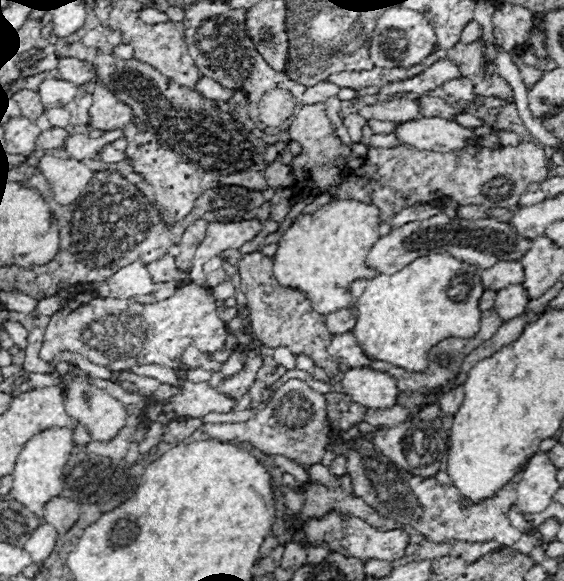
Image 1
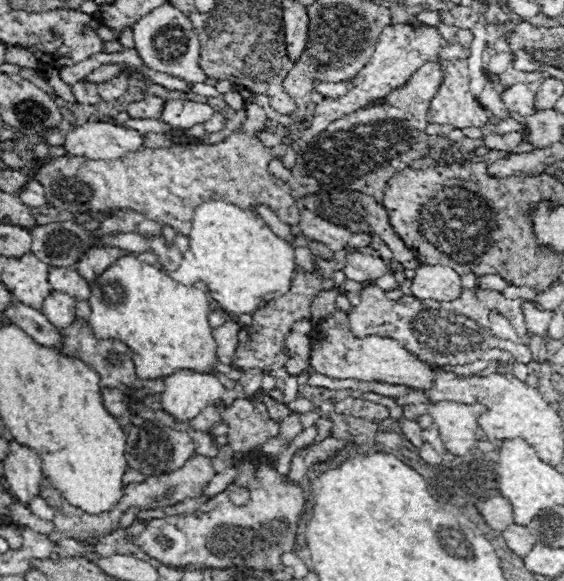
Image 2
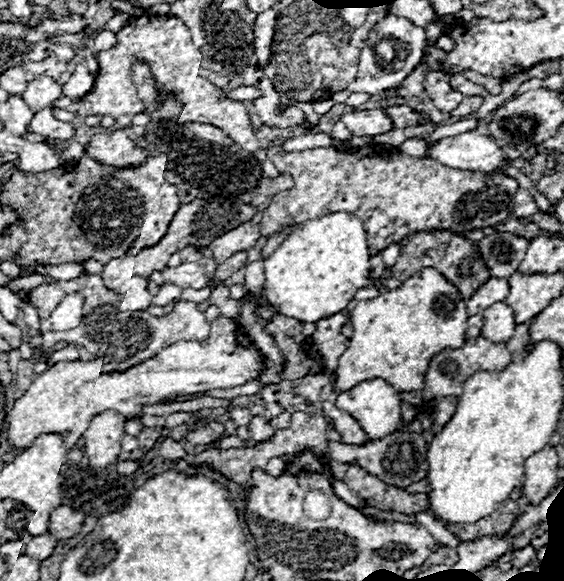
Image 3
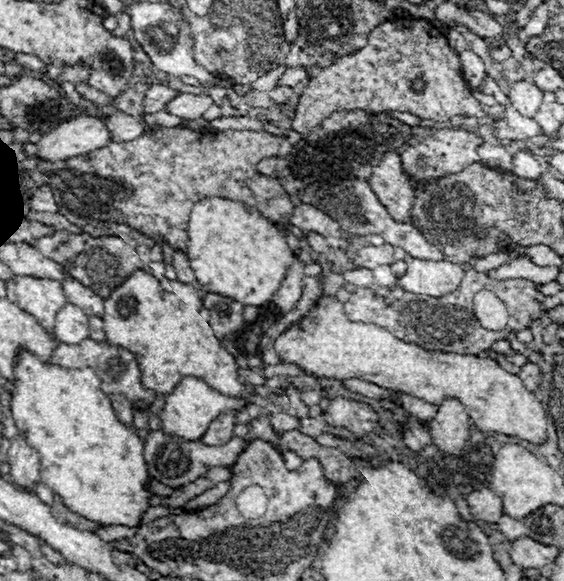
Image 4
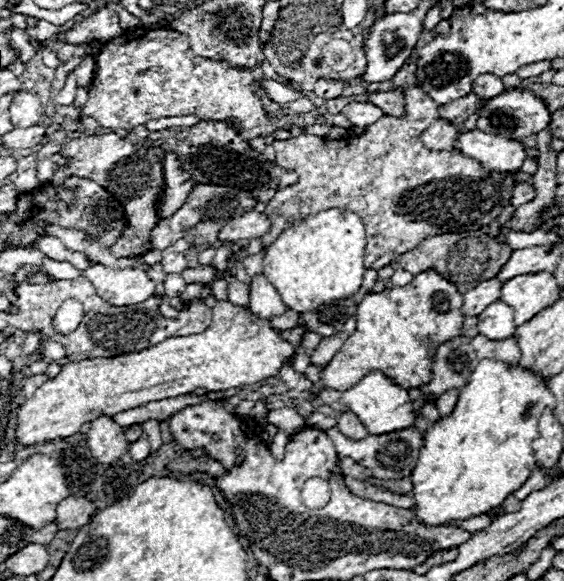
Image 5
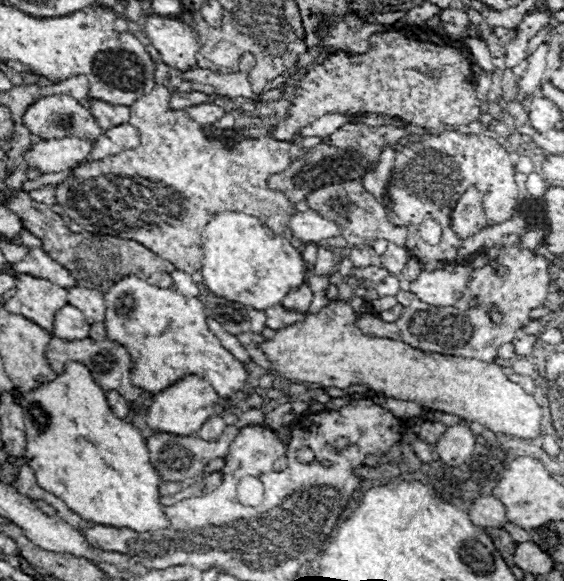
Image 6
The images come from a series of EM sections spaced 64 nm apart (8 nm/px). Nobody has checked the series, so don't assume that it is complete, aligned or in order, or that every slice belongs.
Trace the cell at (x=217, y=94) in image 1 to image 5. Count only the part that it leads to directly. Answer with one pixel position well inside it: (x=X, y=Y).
(x=278, y=93)

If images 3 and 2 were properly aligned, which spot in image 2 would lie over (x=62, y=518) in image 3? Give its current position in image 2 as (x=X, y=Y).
(x=497, y=508)

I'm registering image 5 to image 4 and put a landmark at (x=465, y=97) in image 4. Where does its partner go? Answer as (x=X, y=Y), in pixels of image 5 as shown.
(x=91, y=105)

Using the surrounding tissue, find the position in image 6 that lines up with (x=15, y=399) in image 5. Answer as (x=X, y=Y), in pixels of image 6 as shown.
(x=548, y=399)

